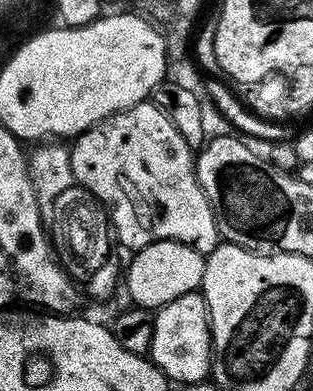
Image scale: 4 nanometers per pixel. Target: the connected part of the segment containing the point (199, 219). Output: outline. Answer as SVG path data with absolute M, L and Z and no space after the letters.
M151 103L134 104L78 137L73 147L76 179L106 206L114 239L130 250L144 248L158 240L176 240L204 254L212 252L221 243L221 237L211 203L199 181L196 153L191 153L186 138L179 133L180 125L164 109L162 112Z

